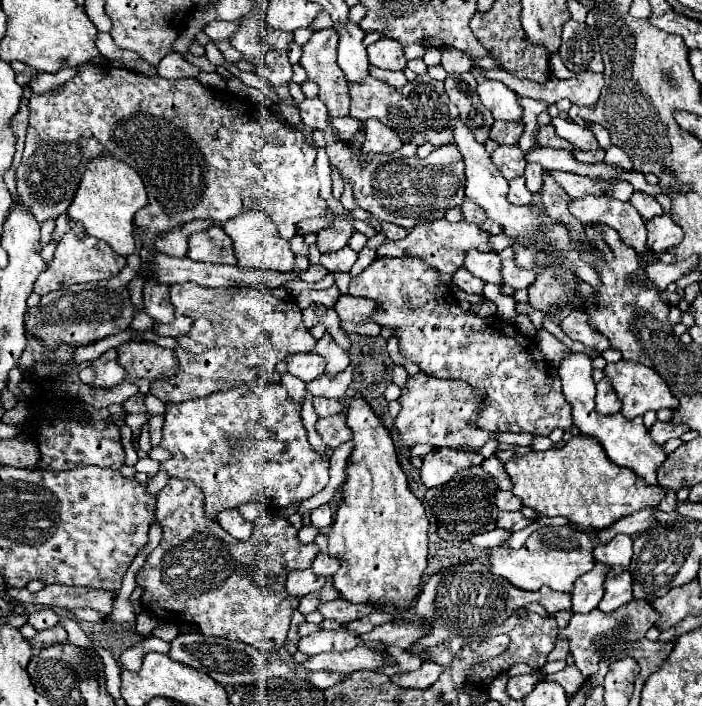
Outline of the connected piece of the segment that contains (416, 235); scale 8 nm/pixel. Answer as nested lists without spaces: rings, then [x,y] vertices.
[[[434,220],[434,222],[426,222],[426,224],[418,224],[416,228],[412,228],[408,232],[408,236],[404,240],[388,240],[384,244],[378,246],[376,254],[378,256],[420,256],[422,260],[428,260],[428,264],[432,264],[436,270],[454,274],[460,266],[464,266],[464,252],[468,248],[476,248],[476,250],[490,250],[488,248],[488,232],[478,228],[476,224],[468,224],[468,222],[458,222],[452,224],[448,220]]]

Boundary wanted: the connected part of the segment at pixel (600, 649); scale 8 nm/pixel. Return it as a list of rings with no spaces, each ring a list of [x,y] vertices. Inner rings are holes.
[[[632,600],[624,606],[620,606],[614,612],[600,612],[598,608],[594,608],[588,614],[574,614],[570,624],[566,628],[560,630],[560,638],[566,638],[570,642],[570,654],[574,656],[576,668],[582,672],[584,678],[596,674],[596,668],[600,664],[600,660],[618,660],[622,656],[622,652],[626,650],[626,646],[630,642],[636,642],[640,638],[644,638],[644,634],[648,632],[648,628],[652,628],[658,620],[658,614],[654,612],[654,608],[650,606],[650,602],[646,600]]]

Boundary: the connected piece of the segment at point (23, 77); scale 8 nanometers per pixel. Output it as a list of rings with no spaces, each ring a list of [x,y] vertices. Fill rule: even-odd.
[[[14,62],[12,66],[14,66],[14,70],[16,70],[16,80],[18,80],[20,86],[28,86],[30,80],[36,78],[36,70],[28,68],[26,64],[22,64],[22,62]]]

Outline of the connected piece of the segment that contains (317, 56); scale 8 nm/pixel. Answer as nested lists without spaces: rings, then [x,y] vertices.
[[[334,28],[316,30],[310,40],[304,44],[304,52],[300,58],[300,64],[308,72],[308,78],[314,80],[320,86],[318,98],[328,106],[330,116],[348,116],[350,96],[348,96],[348,82],[342,74],[342,70],[336,64],[336,48],[338,48],[338,32]]]

